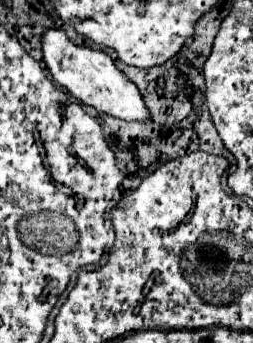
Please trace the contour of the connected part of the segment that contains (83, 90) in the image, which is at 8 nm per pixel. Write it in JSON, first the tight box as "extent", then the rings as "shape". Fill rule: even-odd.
{"extent":[41,29,149,121],"shape":[[[45,29],[41,45],[43,59],[53,79],[63,85],[77,101],[95,107],[99,113],[107,113],[125,121],[143,121],[149,117],[139,89],[125,77],[125,73],[113,63],[109,55],[85,45],[75,45],[63,29]]]}

